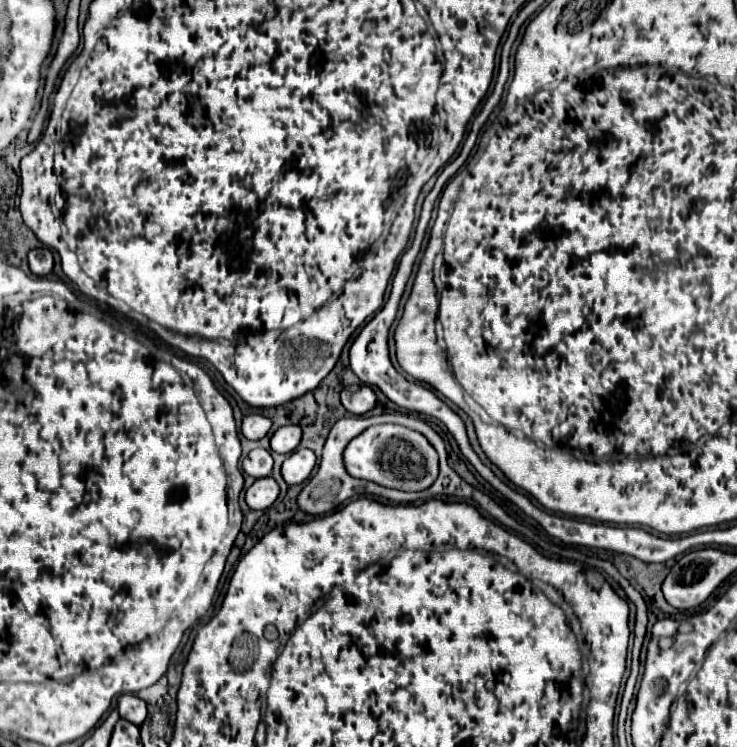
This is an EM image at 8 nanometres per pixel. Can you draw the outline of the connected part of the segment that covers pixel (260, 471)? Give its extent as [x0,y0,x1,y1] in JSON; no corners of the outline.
[243,448,273,478]

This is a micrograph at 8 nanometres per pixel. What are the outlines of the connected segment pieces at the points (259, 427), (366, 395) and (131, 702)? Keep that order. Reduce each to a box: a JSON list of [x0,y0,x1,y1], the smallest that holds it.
[[241,414,271,440],[341,384,377,414],[117,694,147,726]]

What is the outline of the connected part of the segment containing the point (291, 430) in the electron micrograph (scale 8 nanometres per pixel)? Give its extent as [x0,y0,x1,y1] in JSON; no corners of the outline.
[271,426,301,454]

